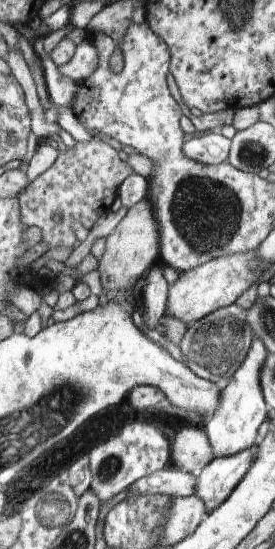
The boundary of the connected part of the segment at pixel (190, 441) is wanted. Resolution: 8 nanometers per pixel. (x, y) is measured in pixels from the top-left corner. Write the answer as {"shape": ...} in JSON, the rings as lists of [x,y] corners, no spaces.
{"shape":[[[183,425],[178,433],[171,436],[173,443],[171,464],[184,471],[190,471],[190,473],[198,475],[201,474],[204,468],[210,465],[214,461],[214,458],[216,458],[214,447],[212,447],[208,436],[203,425]]]}

